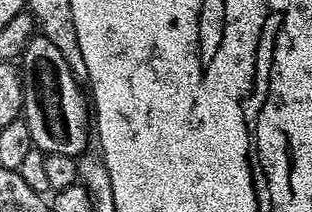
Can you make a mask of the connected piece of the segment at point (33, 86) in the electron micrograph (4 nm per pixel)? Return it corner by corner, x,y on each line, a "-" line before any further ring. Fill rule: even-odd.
31,37
18,58
18,68
24,79
22,120
30,127
33,146
46,155
53,153
79,158
86,149
84,132
90,129
90,113
86,108
85,94
84,97
80,94
76,86
79,84
68,72
68,64
66,59
62,59
58,47
54,47
54,43
45,37

